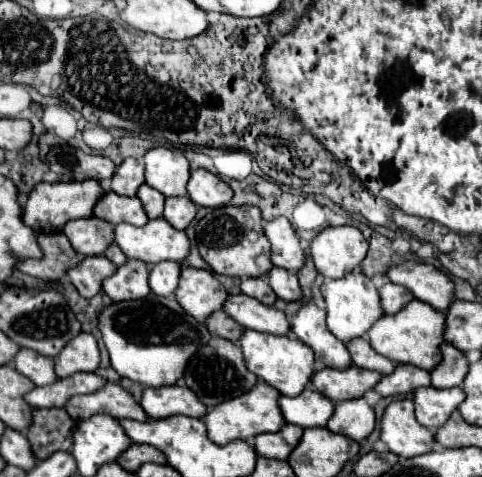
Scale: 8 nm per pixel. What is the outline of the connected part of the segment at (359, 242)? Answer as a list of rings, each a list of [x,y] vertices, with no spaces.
[[[327,227],[313,239],[311,257],[321,275],[337,279],[357,269],[367,249],[369,243],[357,227]]]

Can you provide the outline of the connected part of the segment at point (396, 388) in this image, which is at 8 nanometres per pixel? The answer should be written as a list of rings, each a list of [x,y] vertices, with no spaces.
[[[397,365],[395,371],[391,375],[385,375],[375,389],[383,397],[389,397],[413,393],[419,387],[429,387],[429,371],[419,369],[415,365]]]

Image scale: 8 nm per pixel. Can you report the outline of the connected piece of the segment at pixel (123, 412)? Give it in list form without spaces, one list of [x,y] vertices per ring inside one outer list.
[[[107,383],[105,389],[101,389],[97,393],[71,397],[67,401],[67,411],[75,421],[83,421],[83,419],[89,419],[99,413],[105,413],[105,415],[111,415],[117,419],[149,421],[147,413],[133,399],[133,395],[115,383]]]

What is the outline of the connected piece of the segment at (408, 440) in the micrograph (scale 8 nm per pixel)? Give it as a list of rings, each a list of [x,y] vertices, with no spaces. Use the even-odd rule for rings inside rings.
[[[393,401],[381,421],[381,441],[399,457],[417,457],[433,451],[433,433],[413,417],[413,401]]]

